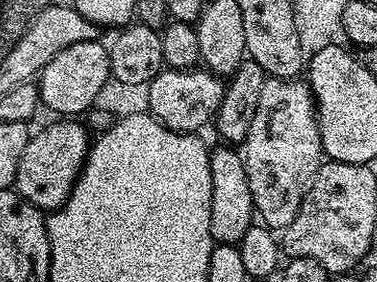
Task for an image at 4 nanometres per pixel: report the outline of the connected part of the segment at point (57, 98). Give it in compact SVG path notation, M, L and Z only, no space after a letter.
M104 41L80 42L63 48L51 64L41 69L39 93L41 106L54 110L57 116L81 116L94 109L96 96L102 91L103 84L111 79L109 73L109 48Z

